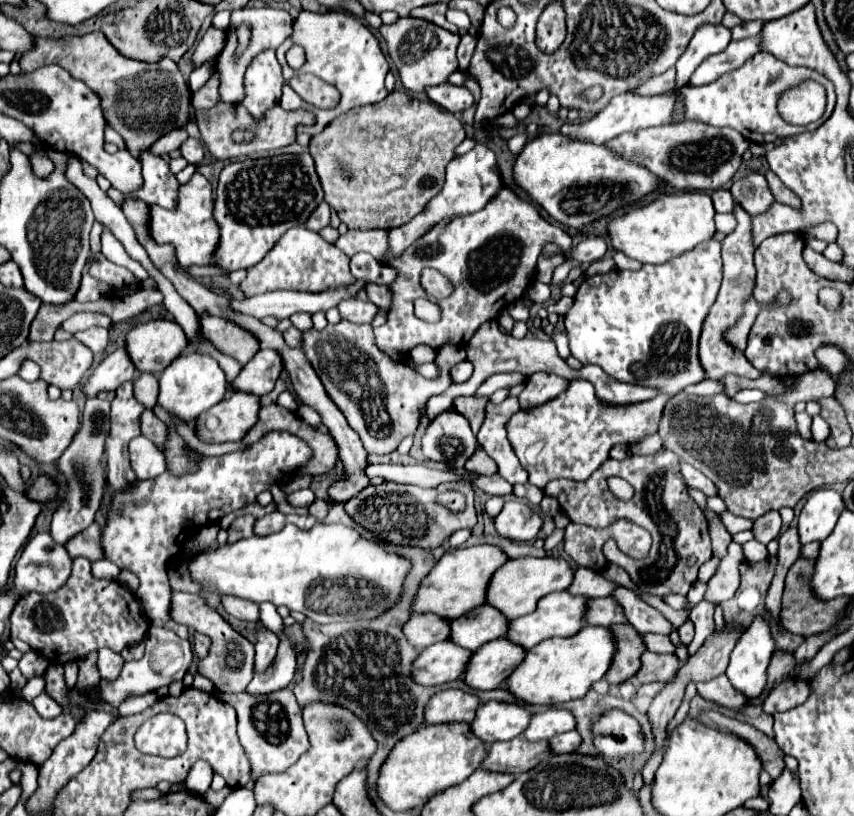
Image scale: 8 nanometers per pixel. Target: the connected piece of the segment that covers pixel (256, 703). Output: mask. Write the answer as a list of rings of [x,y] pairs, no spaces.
[[[284,687],[266,695],[250,695],[244,691],[232,697],[224,695],[224,701],[238,713],[238,737],[252,763],[252,779],[264,773],[282,773],[308,751],[310,743],[302,725],[302,709],[292,689]]]

